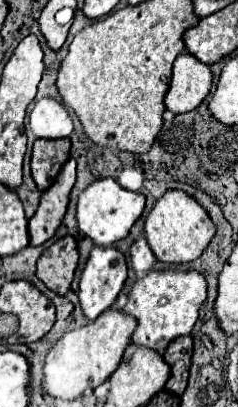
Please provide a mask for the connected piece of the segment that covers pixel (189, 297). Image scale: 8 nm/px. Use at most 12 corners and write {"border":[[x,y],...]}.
{"border":[[149,271],[129,291],[131,343],[163,355],[191,333],[207,283]]}

